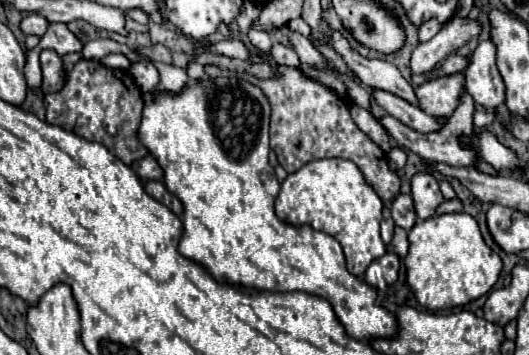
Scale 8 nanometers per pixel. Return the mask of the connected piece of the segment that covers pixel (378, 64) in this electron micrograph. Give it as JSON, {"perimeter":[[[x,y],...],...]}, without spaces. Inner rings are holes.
{"perimeter":[[[330,28],[330,44],[336,50],[336,54],[346,62],[348,70],[352,70],[354,76],[360,78],[360,82],[364,82],[368,88],[380,88],[380,90],[392,92],[392,94],[404,98],[406,102],[418,106],[418,98],[414,94],[412,84],[404,80],[404,76],[392,62],[378,60],[378,58],[366,58],[366,56],[358,54],[350,46],[346,36],[332,28]]]}

